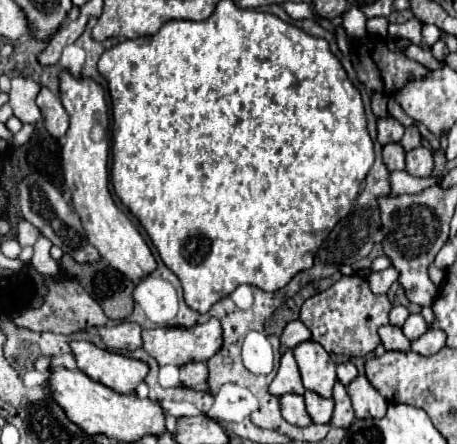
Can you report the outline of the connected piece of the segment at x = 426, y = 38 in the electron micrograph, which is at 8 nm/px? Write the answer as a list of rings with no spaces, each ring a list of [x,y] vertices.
[[[424,24],[421,30],[422,40],[428,45],[427,48],[431,49],[433,44],[440,39],[441,30],[436,25]]]

